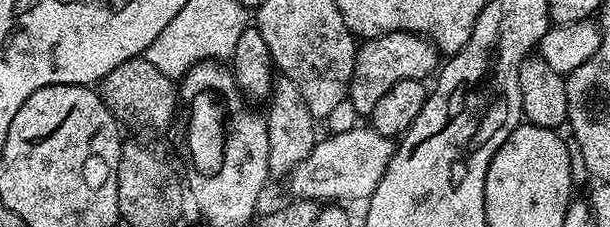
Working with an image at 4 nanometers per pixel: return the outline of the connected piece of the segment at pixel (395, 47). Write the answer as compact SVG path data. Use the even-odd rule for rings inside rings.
M392 31L389 35L381 35L378 39L369 39L358 44L355 53L355 68L351 74L349 103L363 117L370 116L373 105L397 85L397 81L406 79L426 80L427 74L440 66L441 55L422 35L411 35L408 31Z

